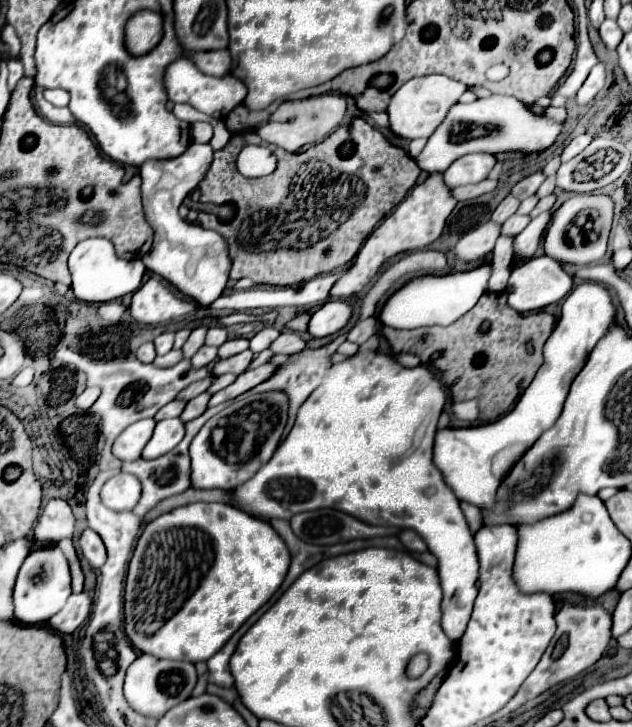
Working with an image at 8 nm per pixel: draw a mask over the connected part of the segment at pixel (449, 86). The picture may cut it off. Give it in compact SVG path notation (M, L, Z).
M431 74L431 76L421 76L421 78L413 78L407 84L403 84L391 98L391 104L387 108L389 114L389 122L391 122L391 130L397 136L415 140L415 138L429 138L433 134L433 130L437 128L439 122L443 122L445 114L449 112L449 108L459 102L461 94L467 90L465 84L455 82L447 76L441 74Z

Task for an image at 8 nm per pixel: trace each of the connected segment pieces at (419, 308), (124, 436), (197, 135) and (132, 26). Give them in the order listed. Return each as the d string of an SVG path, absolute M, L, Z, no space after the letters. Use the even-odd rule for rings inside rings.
M485 262L473 270L465 272L449 272L443 276L421 276L409 280L405 286L401 286L401 330L421 328L421 326L449 326L457 318L461 318L465 312L469 312L481 294L487 292L487 280L491 276L491 262Z
M153 418L139 420L125 428L113 442L113 456L119 460L137 460L141 456L141 450L149 442L153 428L155 428Z
M195 122L191 126L191 136L195 142L209 142L213 136L213 126L209 122Z
M139 12L127 22L127 48L131 54L147 54L161 40L163 20L157 12Z

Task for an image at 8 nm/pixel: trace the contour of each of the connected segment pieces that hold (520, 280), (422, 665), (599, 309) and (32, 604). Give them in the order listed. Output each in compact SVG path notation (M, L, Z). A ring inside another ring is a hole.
M541 256L541 258L531 258L529 262L515 266L509 278L509 306L515 308L517 312L531 312L531 310L541 310L553 302L559 302L563 296L567 296L567 292L573 286L573 278L569 274L565 274L565 270L561 268L561 264L549 256Z
M417 654L417 656L409 662L407 674L409 674L411 678L417 678L419 674L425 672L425 668L427 668L427 658L425 658L425 654Z
M583 282L575 286L565 298L561 318L543 346L543 364L525 390L525 404L517 404L513 412L483 426L437 430L433 464L441 470L445 484L451 486L453 494L461 502L473 504L479 510L493 510L493 504L497 504L497 486L501 484L501 480L491 472L493 456L509 444L521 442L525 446L533 446L537 438L555 424L563 410L563 402L569 394L571 382L581 372L589 352L607 332L613 320L615 308L611 304L609 290L603 284Z
M57 546L35 550L25 558L15 582L15 594L13 594L15 618L23 624L45 622L63 608L69 594L71 594L71 576L69 576L69 564L63 552Z

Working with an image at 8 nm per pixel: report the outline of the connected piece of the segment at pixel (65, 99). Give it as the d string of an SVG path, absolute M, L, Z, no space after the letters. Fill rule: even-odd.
M45 90L45 98L55 106L69 106L69 92L65 90Z

